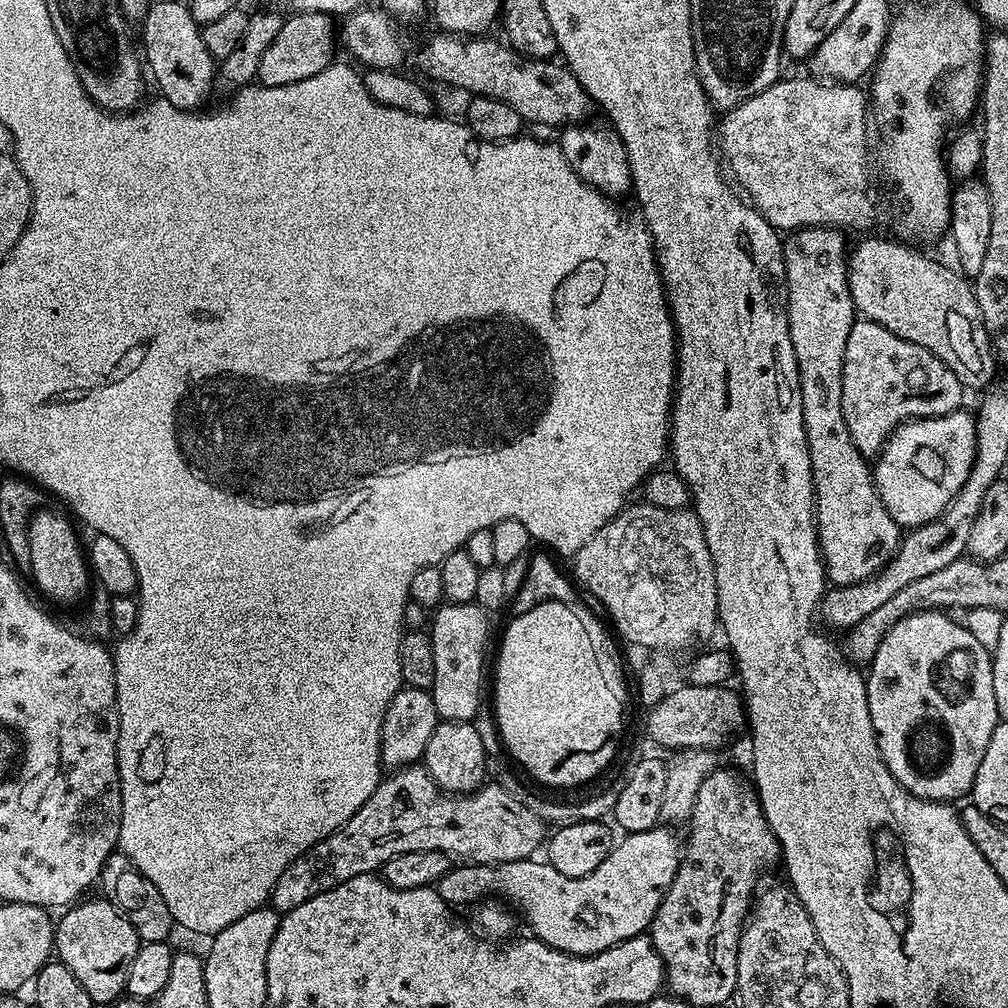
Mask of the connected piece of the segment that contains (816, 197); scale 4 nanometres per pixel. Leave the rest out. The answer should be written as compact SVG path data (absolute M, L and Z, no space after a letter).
M781 78L771 84L766 90L746 98L737 108L727 109L723 113L724 121L718 124L718 148L722 153L723 163L727 171L732 171L731 179L742 189L753 208L758 209L772 227L777 230L799 230L801 228L868 228L876 220L876 196L872 193L872 180L868 177L868 128L870 132L870 100L860 86L825 82L820 78L812 80L787 80Z

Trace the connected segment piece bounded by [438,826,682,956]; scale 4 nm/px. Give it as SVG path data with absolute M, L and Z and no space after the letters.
M657 826L648 832L633 832L623 837L624 841L617 843L613 847L612 852L606 858L606 862L602 862L602 866L598 866L598 870L594 870L590 874L586 874L582 878L566 878L566 874L558 874L558 870L554 870L554 866L547 862L541 862L539 859L529 858L527 860L515 860L514 862L506 862L505 864L474 864L471 862L461 863L461 868L456 866L449 867L448 872L442 879L440 879L438 885L438 891L443 900L446 901L450 906L456 906L456 904L472 904L475 900L480 900L483 896L501 896L504 900L509 900L518 911L524 915L524 920L528 923L528 928L535 939L542 941L544 944L548 944L554 950L559 952L565 952L571 956L593 956L598 954L602 950L606 950L610 946L614 946L618 942L626 942L630 938L639 936L649 931L654 914L658 910L658 906L662 902L662 898L670 890L670 886L674 882L676 877L676 871L680 865L680 857L682 855L682 844L681 841L676 841L676 836L671 827L668 826Z

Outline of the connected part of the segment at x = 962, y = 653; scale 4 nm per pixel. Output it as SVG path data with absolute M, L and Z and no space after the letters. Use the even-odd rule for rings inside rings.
M929 610L926 612L915 612L902 622L898 622L882 638L882 646L874 654L870 667L866 672L866 683L868 685L868 705L870 706L870 718L876 731L876 741L880 747L882 758L898 778L900 785L910 794L914 794L923 800L939 800L941 802L956 802L959 796L967 797L972 790L972 783L978 774L978 766L982 766L982 754L986 754L986 746L990 746L990 734L994 734L998 717L996 715L996 703L994 702L994 674L992 673L992 652L970 630L964 628L959 619L951 620L949 613L944 610Z

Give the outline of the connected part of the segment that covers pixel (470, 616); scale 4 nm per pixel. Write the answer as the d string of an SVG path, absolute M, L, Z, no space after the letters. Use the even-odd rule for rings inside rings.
M473 602L469 604L445 603L435 609L430 620L434 680L432 701L441 721L475 721L480 708L480 687L484 684L484 647L488 644L489 613Z

